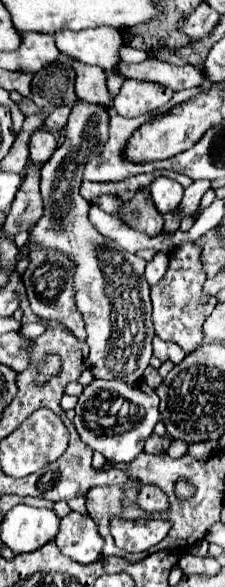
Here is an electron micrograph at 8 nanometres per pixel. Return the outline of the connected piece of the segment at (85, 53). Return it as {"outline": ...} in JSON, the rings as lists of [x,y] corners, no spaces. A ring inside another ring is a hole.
{"outline":[[[88,28],[78,32],[58,32],[56,46],[70,58],[100,66],[104,72],[114,72],[120,64],[120,48],[124,46],[124,40],[116,28]]]}

